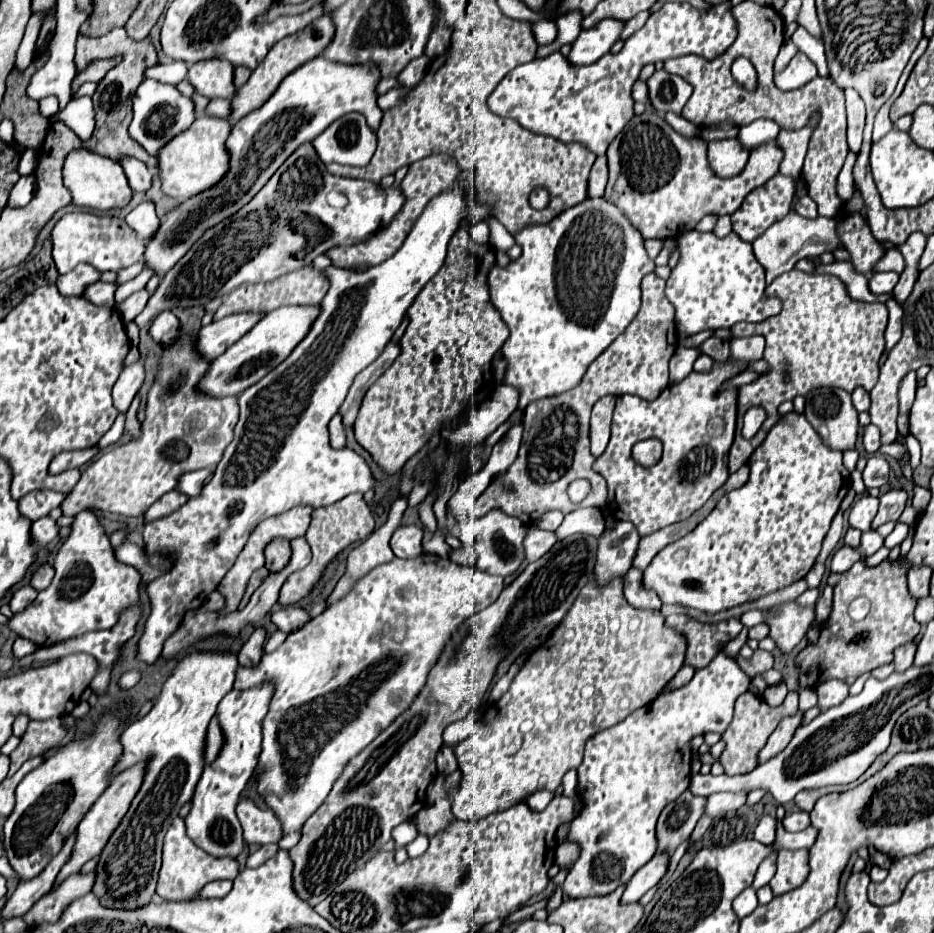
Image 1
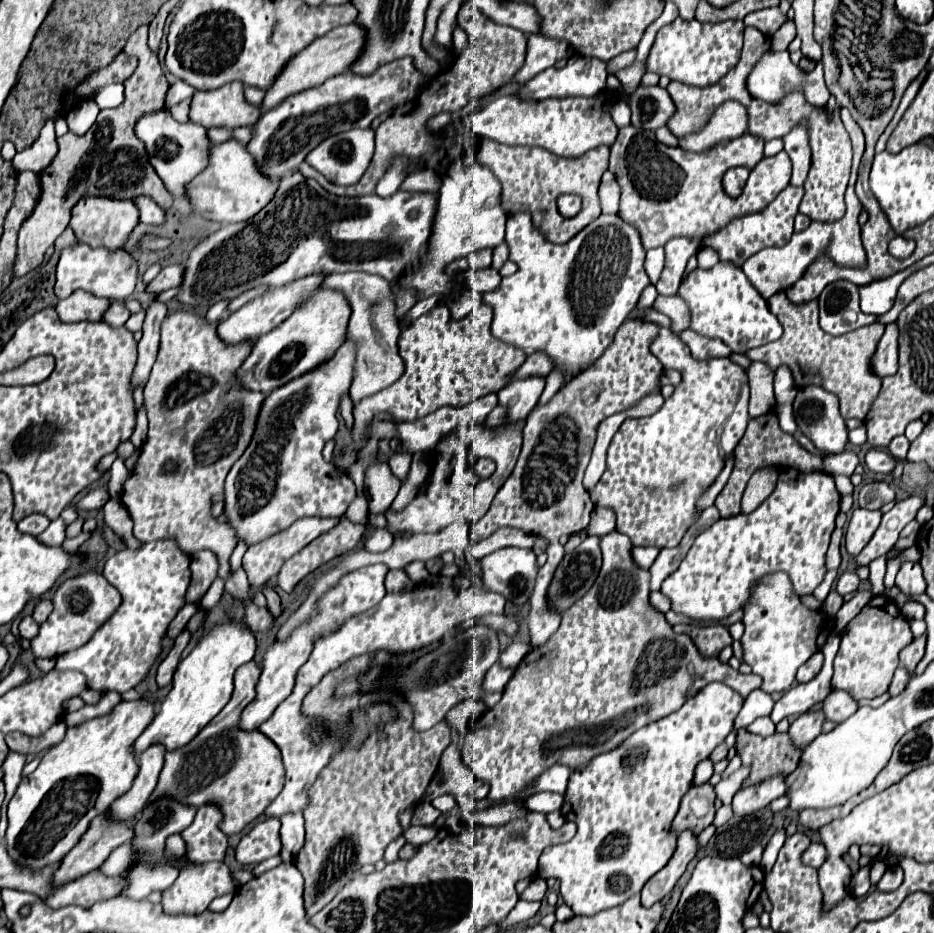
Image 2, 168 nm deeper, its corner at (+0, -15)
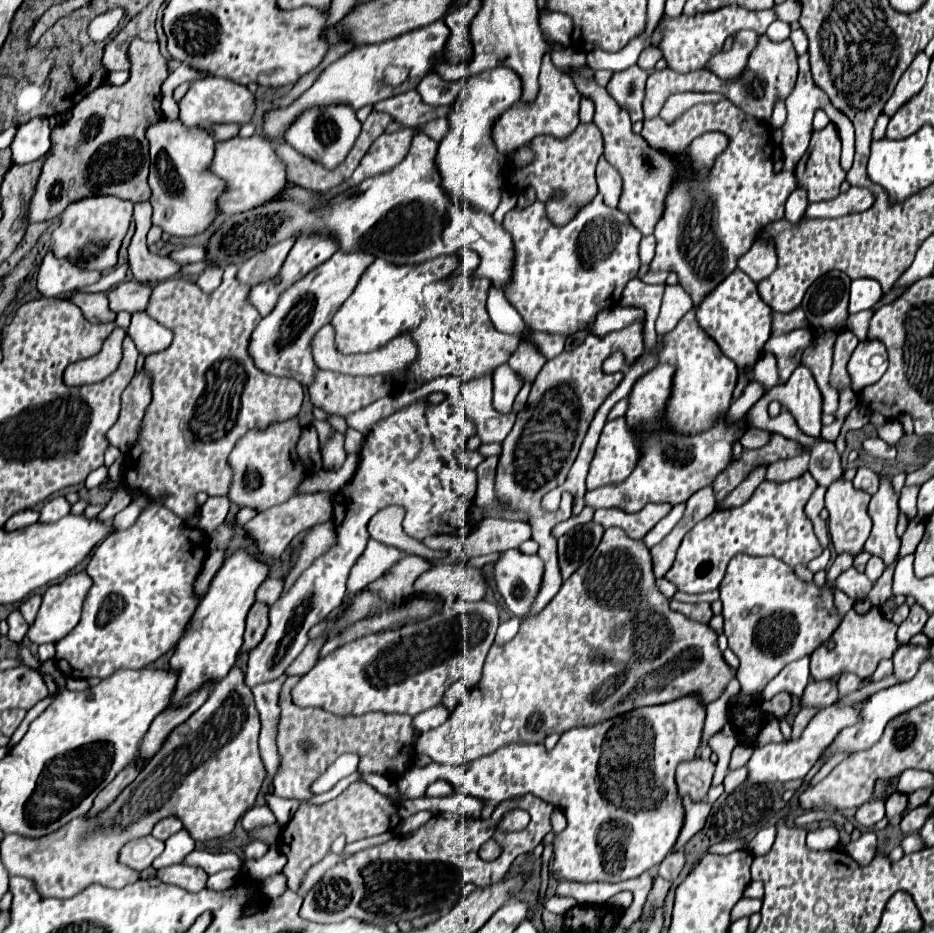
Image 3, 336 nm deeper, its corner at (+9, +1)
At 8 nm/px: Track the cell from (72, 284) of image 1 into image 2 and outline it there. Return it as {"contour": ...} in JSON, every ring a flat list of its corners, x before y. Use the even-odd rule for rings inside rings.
{"contour":[[77,290,69,298,59,300,55,310,63,322,79,322,79,320,101,322,109,304,111,302,107,298,97,298,89,292]]}

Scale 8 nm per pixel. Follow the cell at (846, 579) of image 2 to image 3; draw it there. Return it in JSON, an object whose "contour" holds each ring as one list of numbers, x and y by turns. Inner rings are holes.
{"contour":[[848,568,846,572,842,572,842,574,836,578,836,586,838,586,842,592,846,592,852,600,862,600,862,598,868,596,868,592,872,590,874,584,872,584,864,574,856,572,856,568]]}

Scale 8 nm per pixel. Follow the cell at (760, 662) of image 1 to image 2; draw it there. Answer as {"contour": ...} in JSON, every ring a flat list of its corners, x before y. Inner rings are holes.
{"contour":[[609,532,607,536,601,538,601,550,603,550,603,566,601,566,601,572,595,580,595,584,591,586,591,590,579,598,579,604,571,606,565,614,563,614,563,622,559,626,559,630,555,632,555,636,551,636,551,640,547,640,547,644,543,646,537,646,533,648,525,658,523,662,515,668,511,680,507,682,505,690,503,690,503,696,499,700,499,704,495,704,493,708,489,708,475,724,469,726,469,730,463,732,463,738,461,738,461,760,463,764,483,782,489,782,491,786,491,792,489,792,489,798,491,800,501,800,501,798,509,798,513,796,515,792,523,790,529,782,533,782,543,770,547,770,549,766,553,764,567,764,571,770,575,768,581,768,585,766,593,756,597,754,603,754,603,752,609,752,613,748,619,746,619,742,623,742,629,734,633,734,635,730,651,724,653,720,659,720,671,712,675,712,677,708,683,706,683,702,691,696,695,696,699,690,703,690,707,684,711,682,721,682,721,684,727,684,729,688,733,688,735,692,739,692,743,698,747,698,753,690,757,690,761,686,761,680,759,676,755,674,741,674,737,670,733,670,729,664,723,664,719,662,717,656,713,658,705,658,705,656,699,656,699,650,695,648,693,640,687,636,687,634,675,634,671,624,665,620,665,616,651,608,651,602,649,602,649,580,651,580,651,574,649,570,641,570,633,560,631,560,631,540,627,536,623,536,621,532]]}

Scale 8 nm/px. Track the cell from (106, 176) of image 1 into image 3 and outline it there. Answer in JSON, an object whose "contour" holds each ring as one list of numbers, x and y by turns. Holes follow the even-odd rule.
{"contour":[[88,196,72,202,64,212,60,226,52,234,50,248,56,256,68,256,82,268,108,270,116,264,118,248,132,220,132,202,116,196]]}

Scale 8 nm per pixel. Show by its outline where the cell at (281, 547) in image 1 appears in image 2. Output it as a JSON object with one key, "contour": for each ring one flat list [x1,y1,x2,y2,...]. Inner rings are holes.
{"contour":[[267,586,267,588,263,590,263,594,265,594,265,598,267,598,267,608,269,608,271,616,273,616,273,618,279,618,281,612,283,612,283,608,281,608,281,600,279,600,277,592]]}

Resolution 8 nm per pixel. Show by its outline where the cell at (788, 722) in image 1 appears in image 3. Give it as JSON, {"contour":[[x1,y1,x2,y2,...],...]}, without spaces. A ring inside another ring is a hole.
{"contour":[[822,680,822,682,810,682,806,686,800,698,800,706,822,710,826,706,832,706,836,700,838,700,838,690,834,688,834,682]]}

